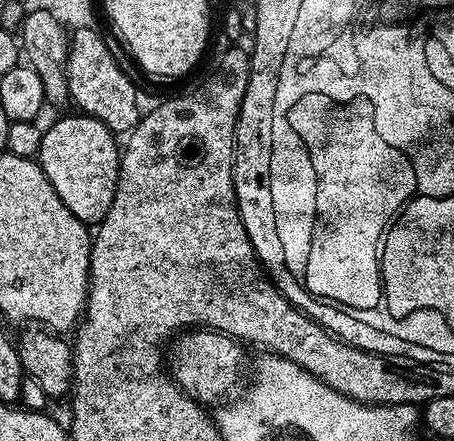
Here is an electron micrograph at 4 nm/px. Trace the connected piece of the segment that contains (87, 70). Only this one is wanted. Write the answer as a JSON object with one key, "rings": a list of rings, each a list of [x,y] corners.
{"rings":[[[78,28],[73,30],[69,40],[68,61],[66,62],[67,90],[69,96],[79,106],[83,114],[91,115],[101,121],[110,131],[116,135],[127,134],[134,130],[142,116],[142,108],[138,101],[138,91],[127,75],[120,69],[119,63],[108,49],[105,41],[93,28]]]}

